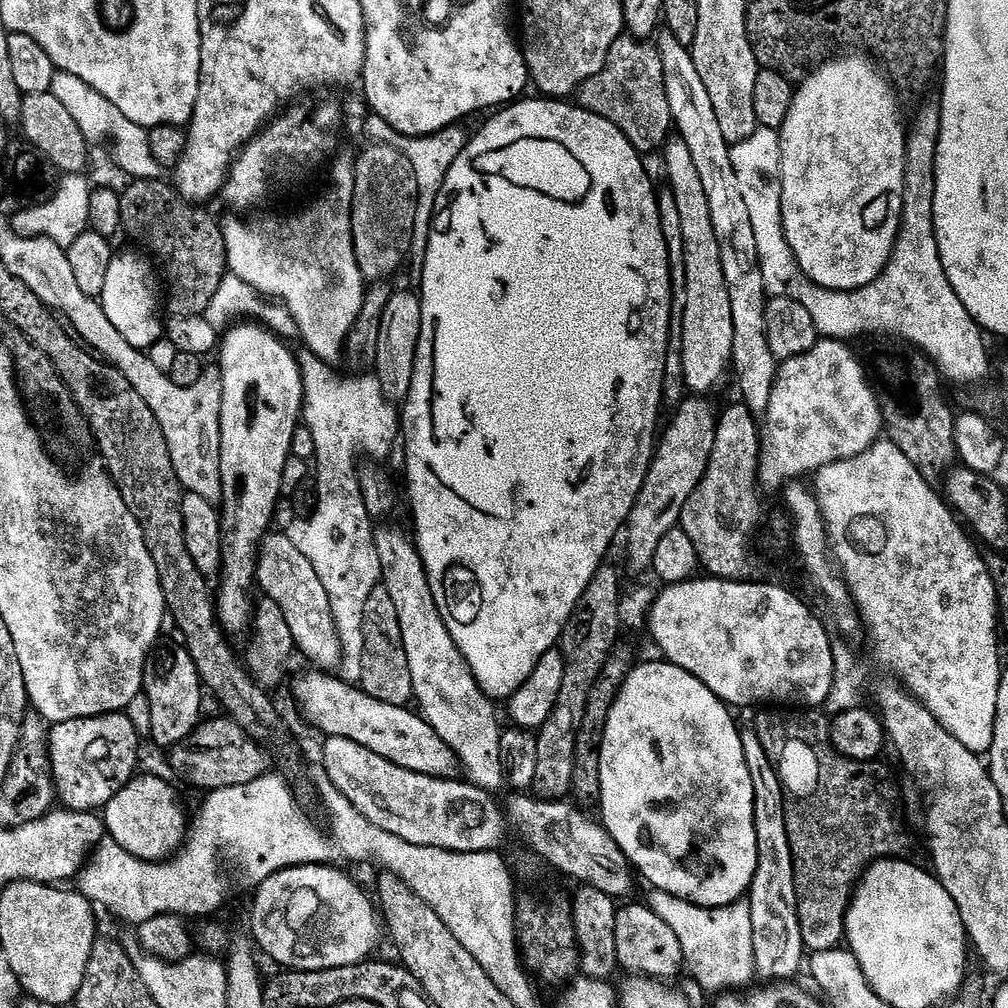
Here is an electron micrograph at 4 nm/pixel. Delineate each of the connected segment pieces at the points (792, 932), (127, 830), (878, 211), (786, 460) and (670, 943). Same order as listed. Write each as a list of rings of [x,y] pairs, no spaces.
[[[741,727],[740,737],[742,750],[746,754],[746,766],[750,766],[750,778],[754,778],[754,826],[758,834],[758,870],[750,889],[756,975],[764,982],[788,982],[799,968],[805,967],[806,949],[802,942],[802,926],[796,905],[792,847],[784,817],[786,793],[755,727]]]
[[[137,775],[102,810],[107,835],[143,860],[167,861],[180,851],[189,831],[190,816],[184,813],[180,796],[160,776]]]
[[[848,56],[845,60],[833,59],[815,69],[811,74],[799,81],[798,87],[792,93],[790,114],[786,114],[786,122],[778,129],[780,134],[780,157],[782,158],[782,222],[786,230],[786,238],[790,242],[790,250],[798,258],[802,270],[818,286],[826,286],[830,290],[854,290],[874,282],[878,274],[888,264],[896,239],[900,236],[900,219],[904,205],[904,179],[906,178],[906,146],[908,134],[906,120],[900,117],[900,106],[896,102],[897,93],[887,77],[866,60],[856,56]]]
[[[820,338],[806,354],[785,360],[779,365],[771,406],[766,413],[768,428],[766,424],[760,453],[759,481],[765,489],[780,490],[801,478],[811,477],[834,462],[849,460],[870,450],[881,439],[886,425],[876,389],[861,357],[857,353],[856,357],[848,348],[851,347],[845,341]]]
[[[647,903],[628,904],[619,909],[614,922],[614,942],[618,942],[618,965],[628,974],[650,976],[654,980],[671,981],[685,967],[682,942],[678,942],[674,930],[654,914]]]

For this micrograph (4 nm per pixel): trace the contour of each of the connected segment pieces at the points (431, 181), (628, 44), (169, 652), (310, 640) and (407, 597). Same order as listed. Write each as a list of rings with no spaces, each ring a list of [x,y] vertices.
[[[375,114],[369,115],[368,132],[372,135],[371,139],[382,144],[395,144],[396,149],[402,154],[406,154],[406,158],[410,158],[410,166],[414,166],[414,174],[420,187],[420,199],[416,206],[416,218],[419,227],[417,227],[412,239],[410,268],[412,264],[412,272],[416,274],[422,270],[422,266],[426,262],[427,228],[432,225],[432,205],[436,203],[436,195],[440,192],[440,187],[450,170],[450,166],[454,166],[454,158],[458,158],[458,154],[464,152],[466,135],[464,136],[462,129],[463,127],[453,126],[443,128],[433,136],[403,136],[401,132],[394,130],[394,126],[390,126],[390,122],[378,118]]]
[[[627,34],[619,36],[614,46],[610,46],[604,69],[579,88],[578,103],[580,107],[614,122],[641,154],[649,154],[655,148],[656,151],[663,149],[674,128],[659,47]]]
[[[160,642],[148,654],[144,663],[143,699],[148,699],[148,728],[152,731],[152,740],[163,750],[170,750],[178,742],[185,740],[196,725],[201,723],[200,692],[202,685],[200,675],[194,666],[183,643],[164,644]]]
[[[269,534],[264,537],[256,558],[256,582],[259,591],[264,591],[267,599],[278,602],[282,614],[286,614],[286,622],[290,626],[290,634],[294,634],[299,655],[313,660],[317,669],[336,670],[345,655],[334,614],[330,610],[326,586],[322,586],[322,578],[318,578],[314,566],[310,566],[310,558],[306,558],[306,554],[294,546],[289,536]]]
[[[392,526],[375,529],[378,562],[382,562],[380,575],[383,588],[390,590],[390,598],[394,598],[394,607],[398,610],[406,662],[410,662],[412,695],[415,703],[420,703],[418,711],[427,724],[434,726],[438,738],[454,750],[463,775],[483,792],[499,793],[506,781],[500,757],[502,723],[496,717],[497,705],[480,689],[466,658],[462,658],[454,638],[450,638],[413,537],[400,528],[388,527]]]

